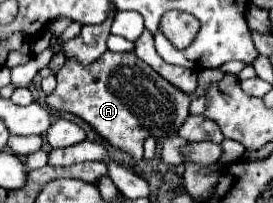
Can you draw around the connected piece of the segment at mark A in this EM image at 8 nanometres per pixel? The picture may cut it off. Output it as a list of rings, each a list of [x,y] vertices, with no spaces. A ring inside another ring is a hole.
[[[106,51],[90,67],[78,67],[78,63],[70,61],[64,63],[56,75],[58,87],[50,97],[46,97],[46,105],[54,111],[66,111],[84,119],[112,147],[128,153],[134,161],[140,161],[144,141],[148,137],[158,141],[172,137],[188,117],[190,103],[223,77],[217,68],[203,69],[198,75],[196,91],[184,93],[160,77],[134,53]]]

